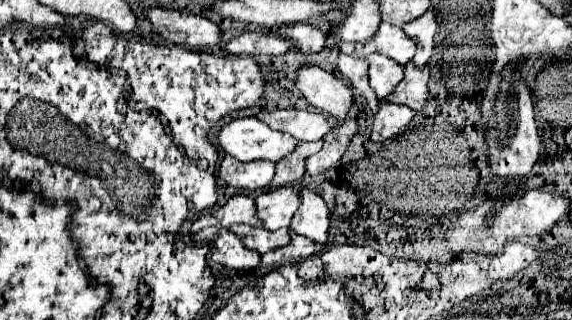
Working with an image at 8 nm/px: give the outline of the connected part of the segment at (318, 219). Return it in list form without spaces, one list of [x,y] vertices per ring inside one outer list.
[[[309,188],[299,190],[299,208],[291,220],[291,230],[303,234],[319,244],[327,242],[329,232],[329,210],[321,196],[313,194]]]

